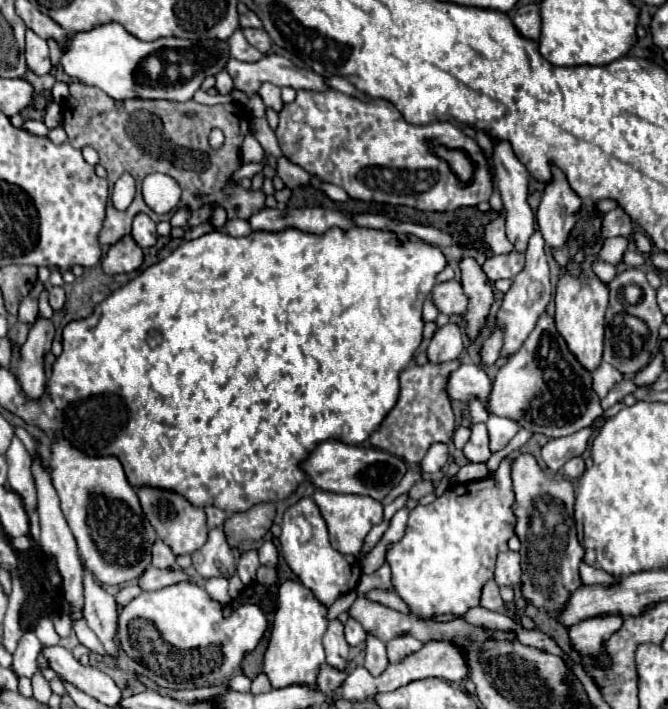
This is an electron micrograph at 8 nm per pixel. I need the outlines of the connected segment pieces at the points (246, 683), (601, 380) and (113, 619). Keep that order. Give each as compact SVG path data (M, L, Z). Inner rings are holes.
M231 677L227 681L227 687L233 689L233 691L241 691L241 693L249 693L249 687L251 687L251 681L247 677Z
M601 363L599 369L593 371L593 391L597 391L599 399L603 399L621 379L623 375L615 367L611 367L609 363Z
M85 571L85 621L89 629L99 637L109 657L119 659L119 649L115 641L117 633L117 605L113 595L103 591L99 583Z

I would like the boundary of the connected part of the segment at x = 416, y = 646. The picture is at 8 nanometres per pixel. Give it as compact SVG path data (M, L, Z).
M403 635L403 637L397 637L393 641L387 643L387 657L389 657L389 663L399 663L401 659L405 659L407 655L419 651L423 647L421 641L409 637L409 635Z

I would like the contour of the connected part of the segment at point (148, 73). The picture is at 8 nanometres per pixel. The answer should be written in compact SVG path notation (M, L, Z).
M107 23L87 33L71 35L61 65L67 75L103 89L115 101L133 97L189 101L207 75L217 75L225 69L225 59L231 59L231 53L229 43L221 39L189 41L163 37L157 41L141 41L127 33L119 23Z

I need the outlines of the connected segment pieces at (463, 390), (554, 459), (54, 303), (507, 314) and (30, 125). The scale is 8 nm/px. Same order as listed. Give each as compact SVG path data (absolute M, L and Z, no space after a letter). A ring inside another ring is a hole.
M461 365L449 375L445 391L451 399L459 399L463 403L469 403L471 399L481 399L485 403L491 393L491 381L481 367Z
M587 427L585 431L577 431L573 435L567 435L567 437L559 437L559 439L549 439L549 443L541 449L541 457L543 461L547 463L547 467L551 471L561 471L561 467L573 459L573 457L579 457L585 447L587 447L587 441L589 441L589 435L591 435L591 427Z
M51 287L51 289L49 289L49 303L51 303L51 307L53 307L55 311L63 307L63 303L65 303L65 293L63 293L61 287Z
M535 231L533 239L529 241L529 251L531 253L527 253L525 269L513 279L511 289L505 293L503 305L501 305L499 313L497 313L497 325L503 325L505 327L505 343L503 343L503 349L501 349L501 357L513 355L523 345L523 341L527 339L527 335L533 331L537 319L545 313L547 303L551 301L549 265L547 265L543 247L545 247L545 241L541 237L541 231Z
M33 119L25 121L25 123L23 123L23 129L29 131L29 133L33 133L33 135L39 135L39 137L45 137L45 135L49 133L49 129L45 127L43 121L33 121Z

